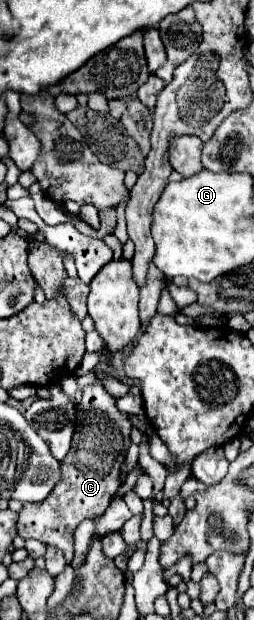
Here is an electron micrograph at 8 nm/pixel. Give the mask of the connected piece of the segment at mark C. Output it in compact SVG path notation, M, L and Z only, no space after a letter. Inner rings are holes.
M102 384L82 388L82 398L76 402L76 412L80 418L76 420L72 448L60 462L64 480L56 484L56 488L48 494L48 500L24 504L24 508L18 512L18 534L24 540L36 538L48 546L60 548L68 562L74 556L72 534L78 524L86 518L98 518L104 514L104 508L108 508L112 494L120 488L118 470L130 446L132 430L128 414L118 410L116 398L110 396Z

